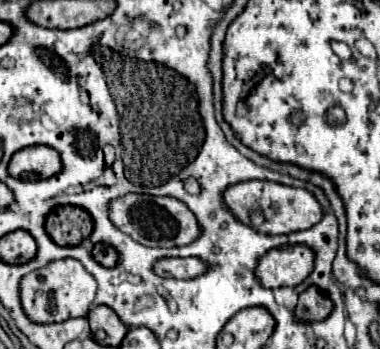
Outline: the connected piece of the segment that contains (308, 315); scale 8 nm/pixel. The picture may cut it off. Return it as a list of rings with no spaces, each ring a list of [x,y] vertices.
[[[312,285],[298,295],[294,315],[298,321],[322,321],[330,315],[332,309],[332,301],[318,287]]]

